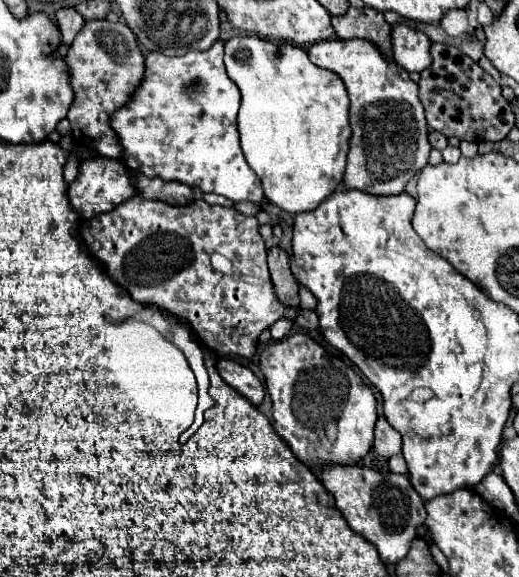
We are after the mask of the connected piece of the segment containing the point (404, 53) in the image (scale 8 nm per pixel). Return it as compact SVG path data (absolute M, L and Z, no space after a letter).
M395 23L391 29L391 37L393 37L393 59L399 67L403 67L405 71L421 73L425 67L431 65L429 39L425 33Z

